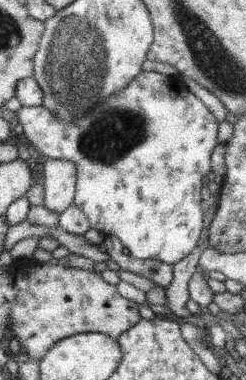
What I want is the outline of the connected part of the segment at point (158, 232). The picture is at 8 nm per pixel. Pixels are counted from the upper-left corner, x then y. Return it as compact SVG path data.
M142 70L122 91L109 94L106 99L103 99L102 103L89 109L82 117L71 121L71 123L65 123L65 121L59 119L55 113L52 113L42 105L34 107L22 106L16 112L16 115L19 123L23 125L23 133L27 138L27 142L36 148L39 155L44 158L56 158L59 160L71 161L73 164L76 164L77 182L73 204L77 205L77 207L86 214L92 229L97 229L106 236L116 236L121 241L123 247L126 247L130 255L136 259L156 259L173 267L173 280L165 288L166 299L168 300L166 306L168 306L168 309L177 317L190 317L191 313L185 306L189 300L188 281L192 279L194 271L199 270L200 256L202 255L203 249L206 249L208 245L208 240L203 243L203 246L197 244L200 233L202 233L202 229L204 229L205 214L199 204L202 203L200 189L204 186L204 177L211 171L210 156L216 144L218 144L216 136L218 135L219 121L214 118L214 115L206 108L204 103L186 88L179 76L166 76L159 72Z

